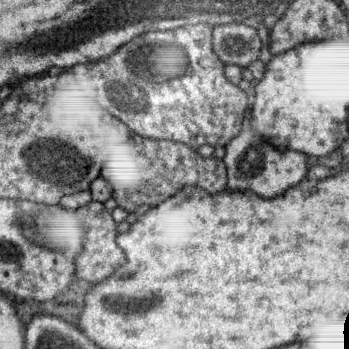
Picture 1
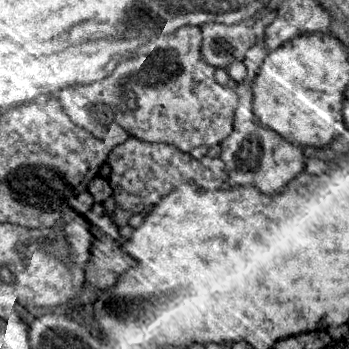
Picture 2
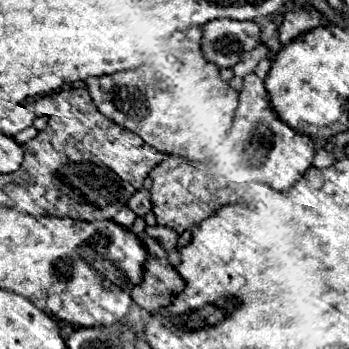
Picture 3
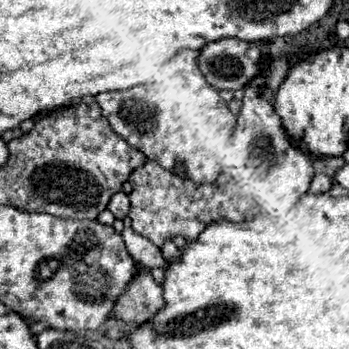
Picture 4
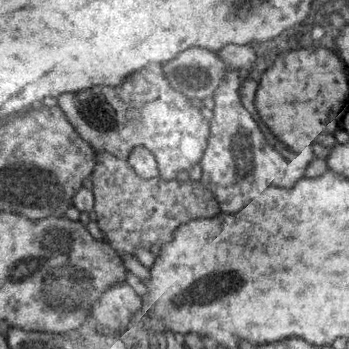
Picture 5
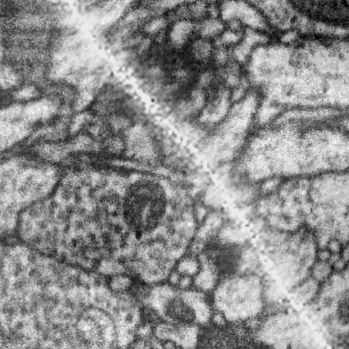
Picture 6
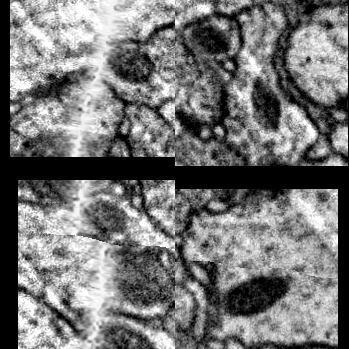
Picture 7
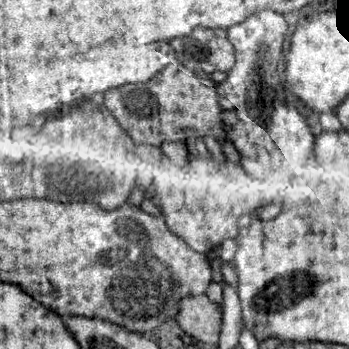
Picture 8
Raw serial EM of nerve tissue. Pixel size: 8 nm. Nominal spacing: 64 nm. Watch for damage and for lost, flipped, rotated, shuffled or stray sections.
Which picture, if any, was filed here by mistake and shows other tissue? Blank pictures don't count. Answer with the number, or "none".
6

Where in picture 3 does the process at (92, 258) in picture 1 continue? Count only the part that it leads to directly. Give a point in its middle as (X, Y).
(161, 282)

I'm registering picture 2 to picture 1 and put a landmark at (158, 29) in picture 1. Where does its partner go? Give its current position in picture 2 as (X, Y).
(141, 50)

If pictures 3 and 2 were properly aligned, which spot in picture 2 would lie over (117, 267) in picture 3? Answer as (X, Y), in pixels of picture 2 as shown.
(76, 250)

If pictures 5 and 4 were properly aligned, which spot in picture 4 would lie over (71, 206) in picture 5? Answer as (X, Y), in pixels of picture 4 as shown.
(107, 206)

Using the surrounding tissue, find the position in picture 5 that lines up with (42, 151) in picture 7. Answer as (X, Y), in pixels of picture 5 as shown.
(7, 179)

